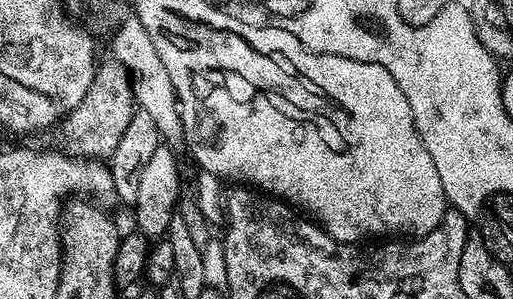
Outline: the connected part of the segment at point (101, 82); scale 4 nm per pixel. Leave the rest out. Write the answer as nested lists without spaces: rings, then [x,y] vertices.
[[[107,59],[103,65],[101,62],[95,68],[88,95],[84,95],[82,102],[57,122],[58,134],[55,135],[54,141],[58,145],[55,146],[70,157],[109,159],[134,112],[136,104],[125,67],[119,61]]]

